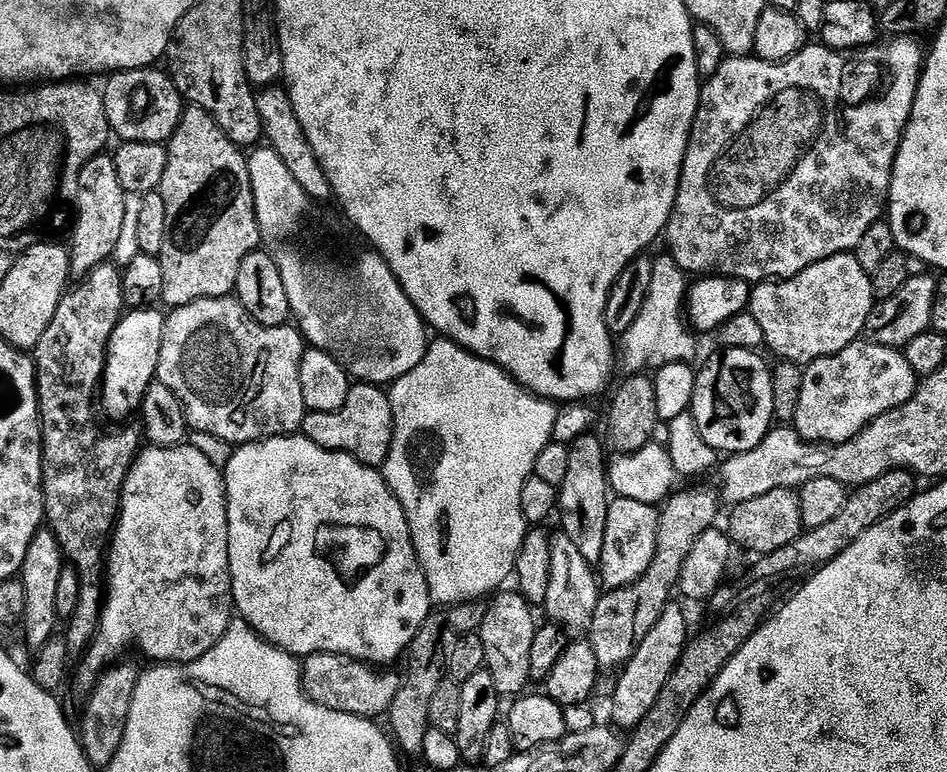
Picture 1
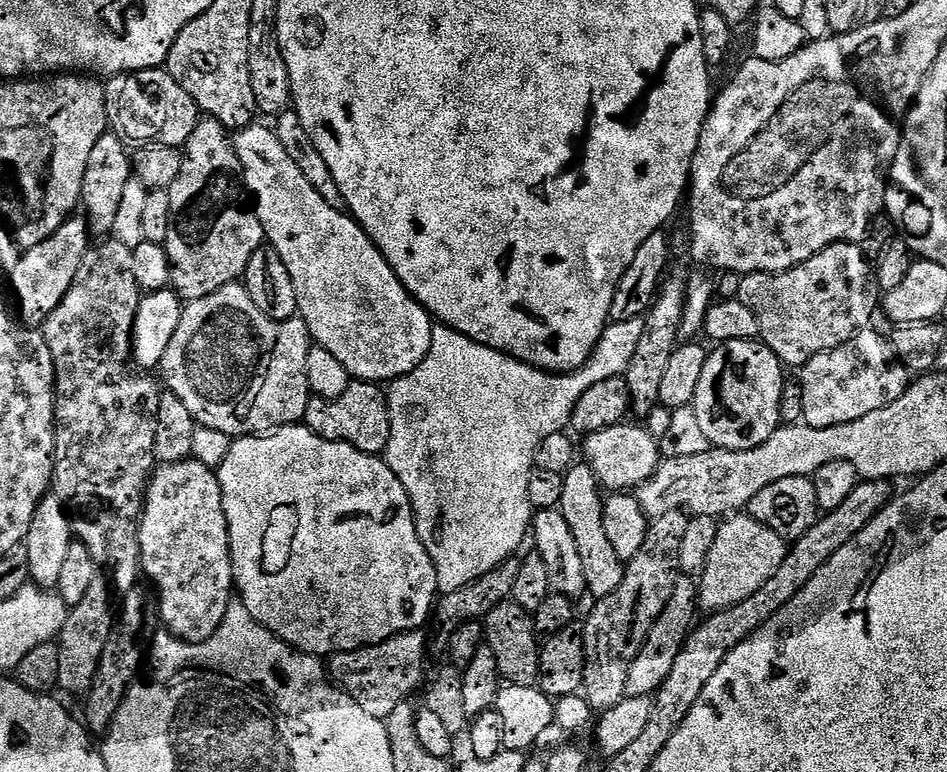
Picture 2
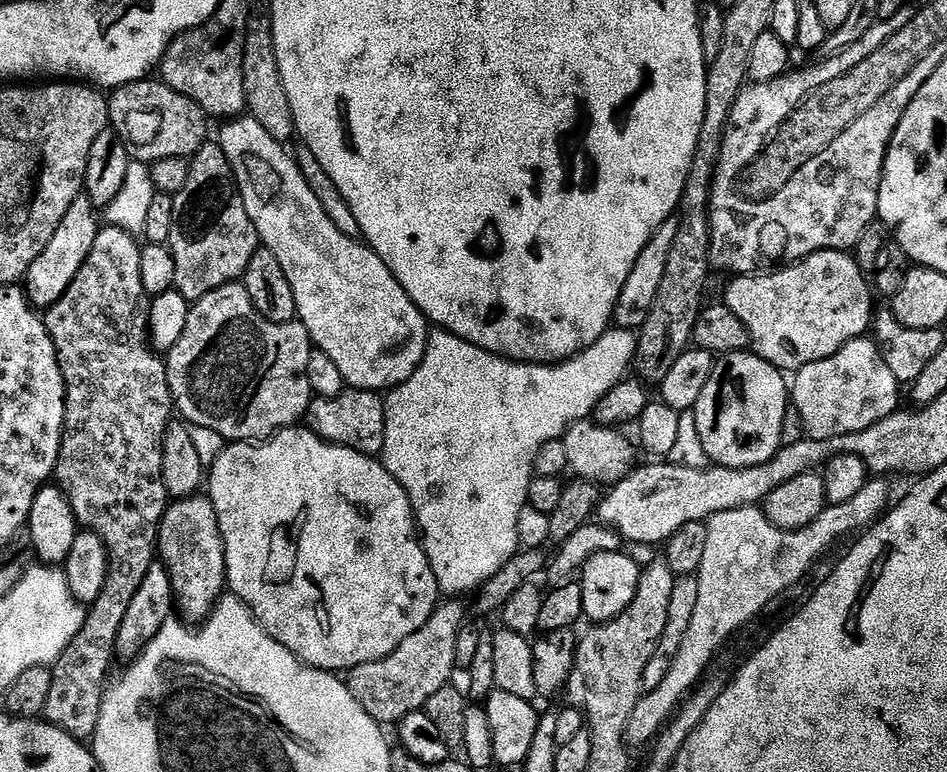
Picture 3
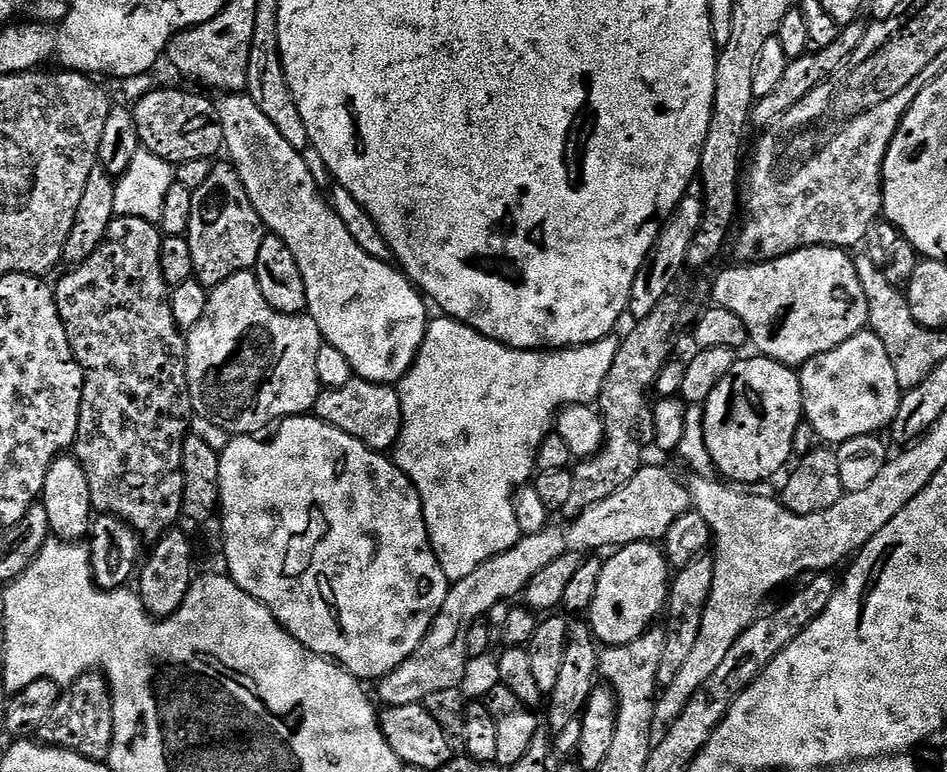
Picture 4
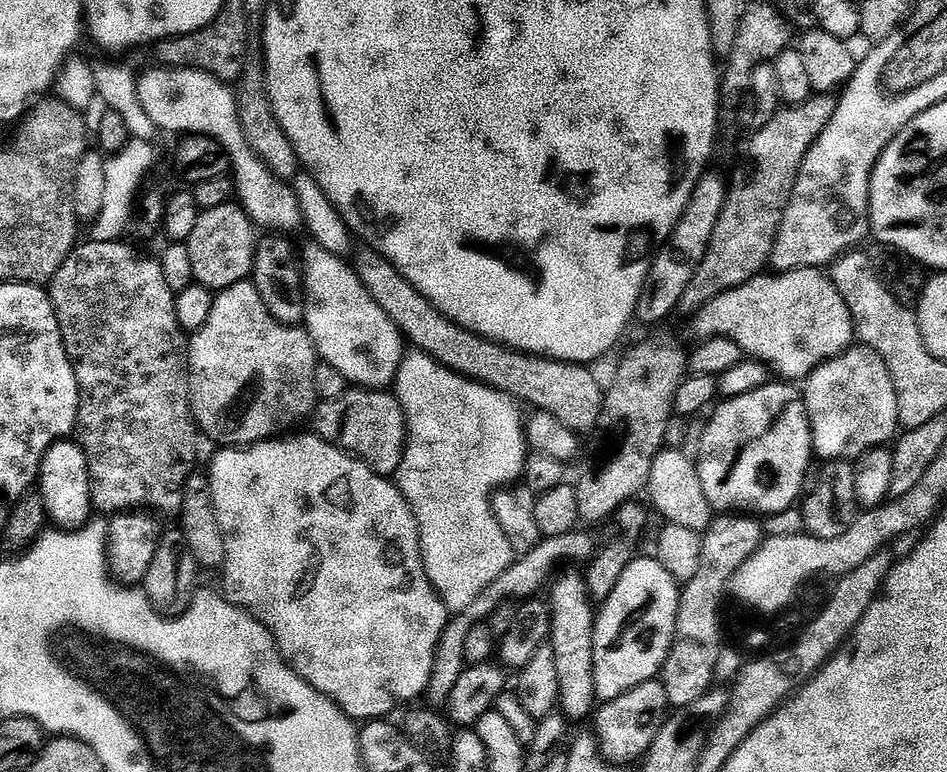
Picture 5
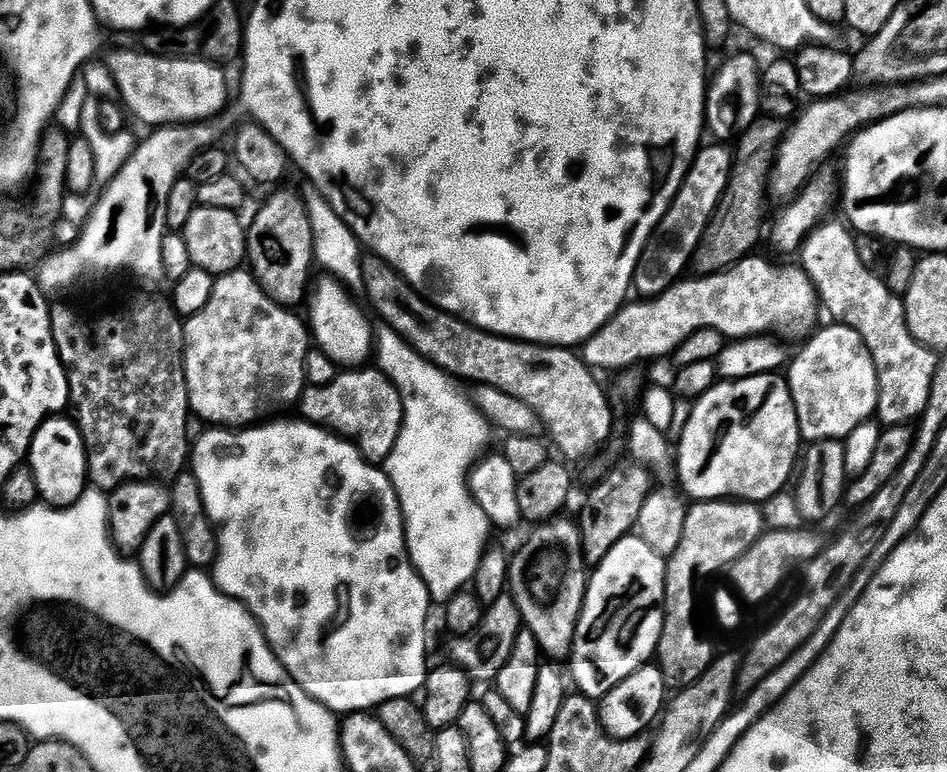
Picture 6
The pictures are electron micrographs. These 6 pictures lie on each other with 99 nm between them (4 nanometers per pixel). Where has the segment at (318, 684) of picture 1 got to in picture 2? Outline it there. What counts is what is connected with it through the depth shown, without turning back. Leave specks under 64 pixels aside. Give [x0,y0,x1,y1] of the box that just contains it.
[330,630,428,721]

